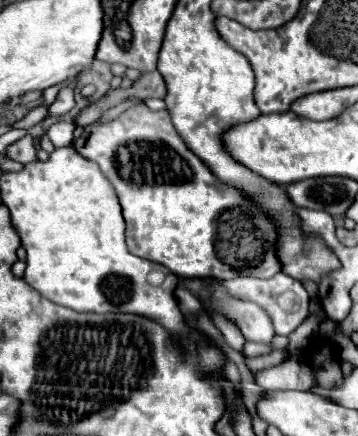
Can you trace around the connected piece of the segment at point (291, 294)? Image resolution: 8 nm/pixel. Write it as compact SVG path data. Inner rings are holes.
M284 272L268 278L268 280L262 280L262 278L252 278L252 276L242 276L242 278L234 278L234 280L228 280L224 282L228 292L240 300L250 300L250 302L258 302L266 312L268 316L272 318L274 322L274 330L276 334L290 334L294 332L308 316L310 316L310 298L308 298L308 292L304 290L304 286L286 276Z

